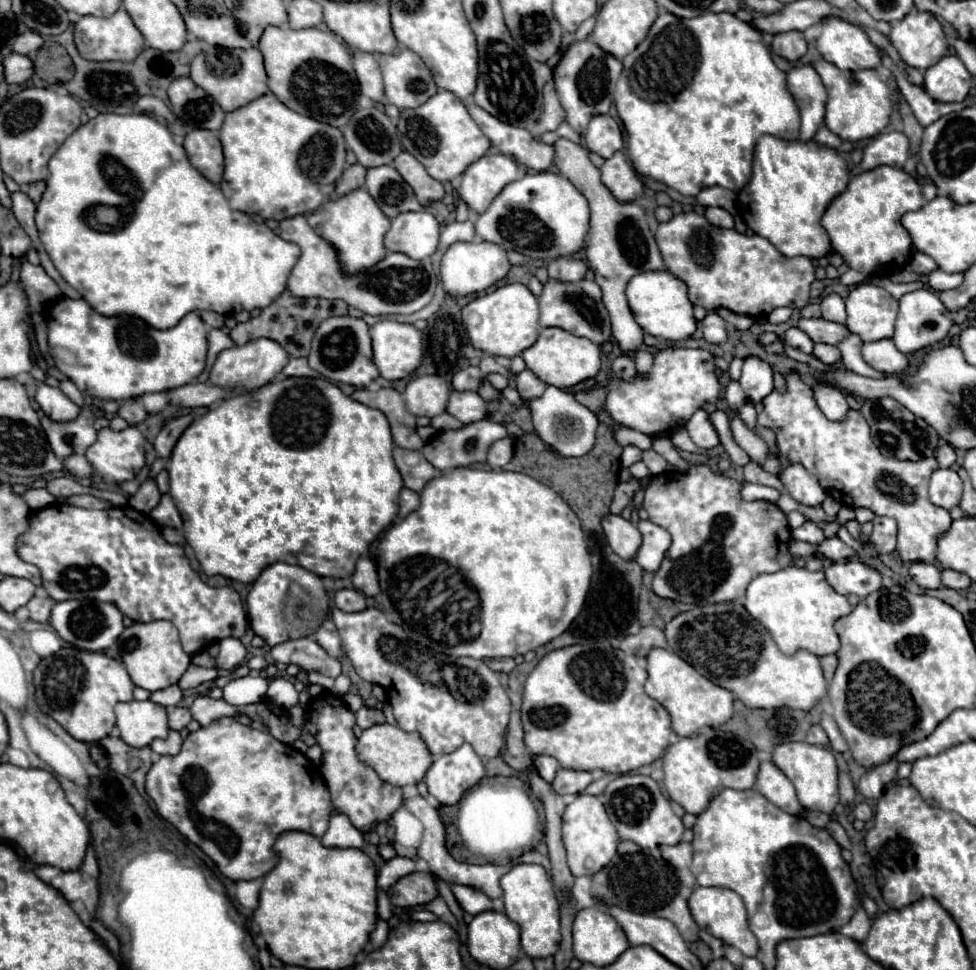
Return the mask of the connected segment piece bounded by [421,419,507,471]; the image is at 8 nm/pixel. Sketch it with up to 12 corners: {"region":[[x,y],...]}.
{"region":[[491,419],[441,431],[425,443],[439,471],[485,463],[489,447],[507,437]]}

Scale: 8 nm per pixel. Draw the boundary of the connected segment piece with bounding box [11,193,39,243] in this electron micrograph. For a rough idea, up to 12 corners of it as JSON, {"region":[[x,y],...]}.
{"region":[[13,193],[17,221],[33,243],[39,243],[35,227],[37,205],[25,193]]}

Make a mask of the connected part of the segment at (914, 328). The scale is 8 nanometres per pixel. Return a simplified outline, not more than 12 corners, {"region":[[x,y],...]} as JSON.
{"region":[[929,289],[899,299],[893,343],[909,355],[943,341],[951,311]]}

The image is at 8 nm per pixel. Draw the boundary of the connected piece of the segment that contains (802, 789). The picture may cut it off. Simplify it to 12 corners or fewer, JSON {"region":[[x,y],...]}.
{"region":[[781,743],[773,763],[791,779],[799,803],[831,815],[839,769],[831,751]]}

